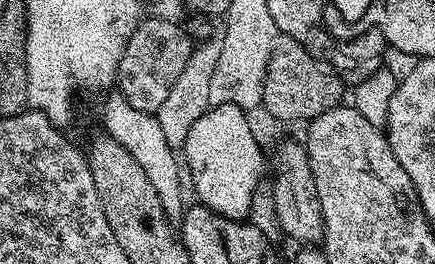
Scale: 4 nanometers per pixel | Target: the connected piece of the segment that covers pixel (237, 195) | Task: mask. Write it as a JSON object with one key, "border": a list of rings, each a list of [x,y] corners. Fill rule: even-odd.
{"border":[[[215,105],[192,123],[192,131],[188,131],[184,146],[184,165],[190,168],[190,181],[198,192],[197,200],[212,212],[233,221],[251,216],[254,192],[262,177],[262,149],[246,117],[237,105]]]}

